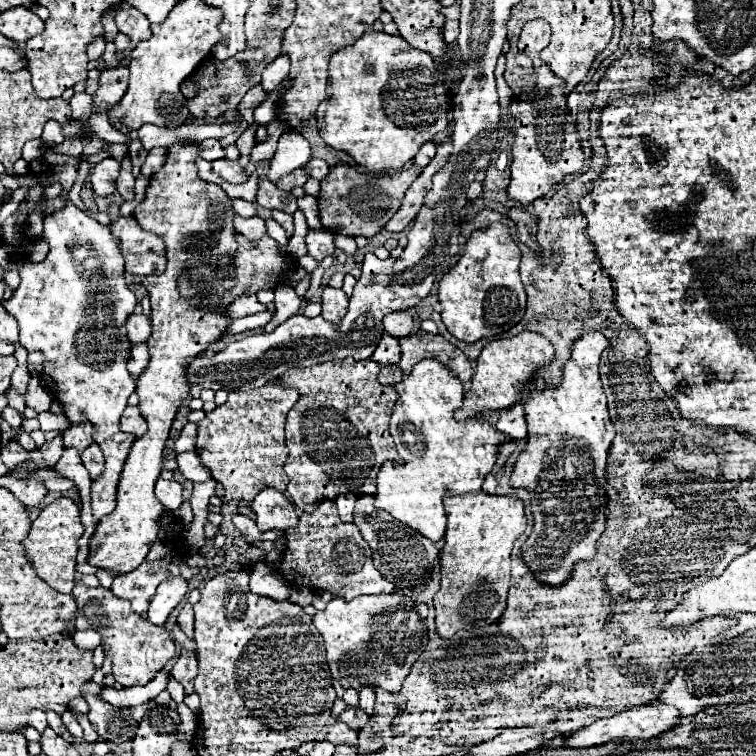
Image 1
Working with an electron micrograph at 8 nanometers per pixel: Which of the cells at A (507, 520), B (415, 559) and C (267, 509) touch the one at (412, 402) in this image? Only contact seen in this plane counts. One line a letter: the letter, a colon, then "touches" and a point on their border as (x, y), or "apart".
A: touches (445, 510)
B: touches (402, 522)
C: apart

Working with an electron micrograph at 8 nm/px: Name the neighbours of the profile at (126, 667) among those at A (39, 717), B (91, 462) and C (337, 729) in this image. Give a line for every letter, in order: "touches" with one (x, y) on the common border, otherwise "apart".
A: apart
B: apart
C: apart

